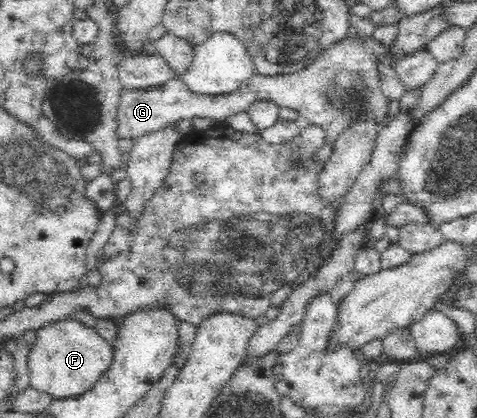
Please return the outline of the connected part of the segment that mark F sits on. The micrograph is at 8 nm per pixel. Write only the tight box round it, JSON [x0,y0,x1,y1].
[28,320,113,400]

